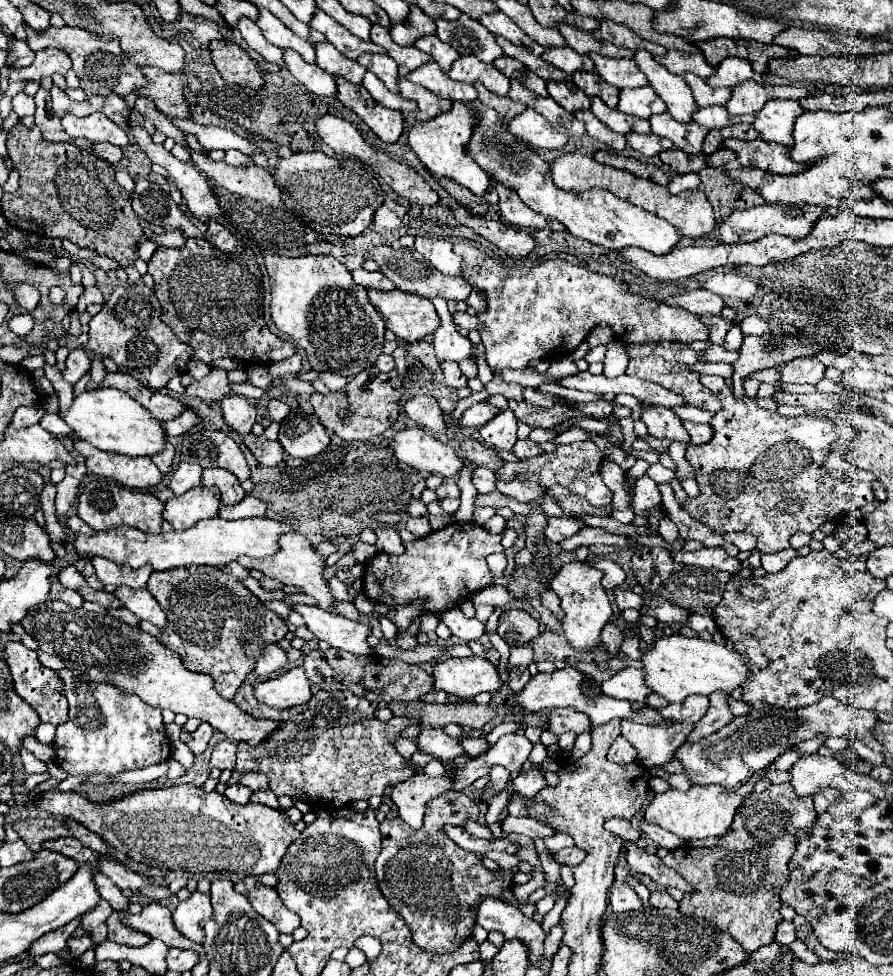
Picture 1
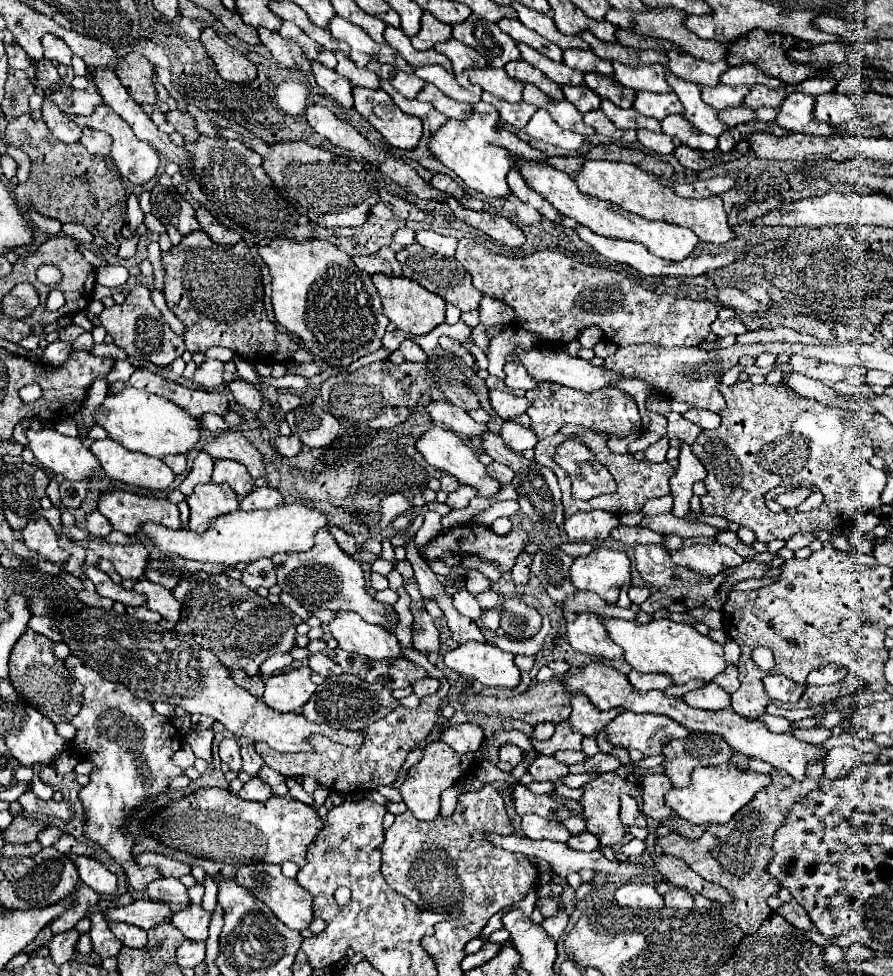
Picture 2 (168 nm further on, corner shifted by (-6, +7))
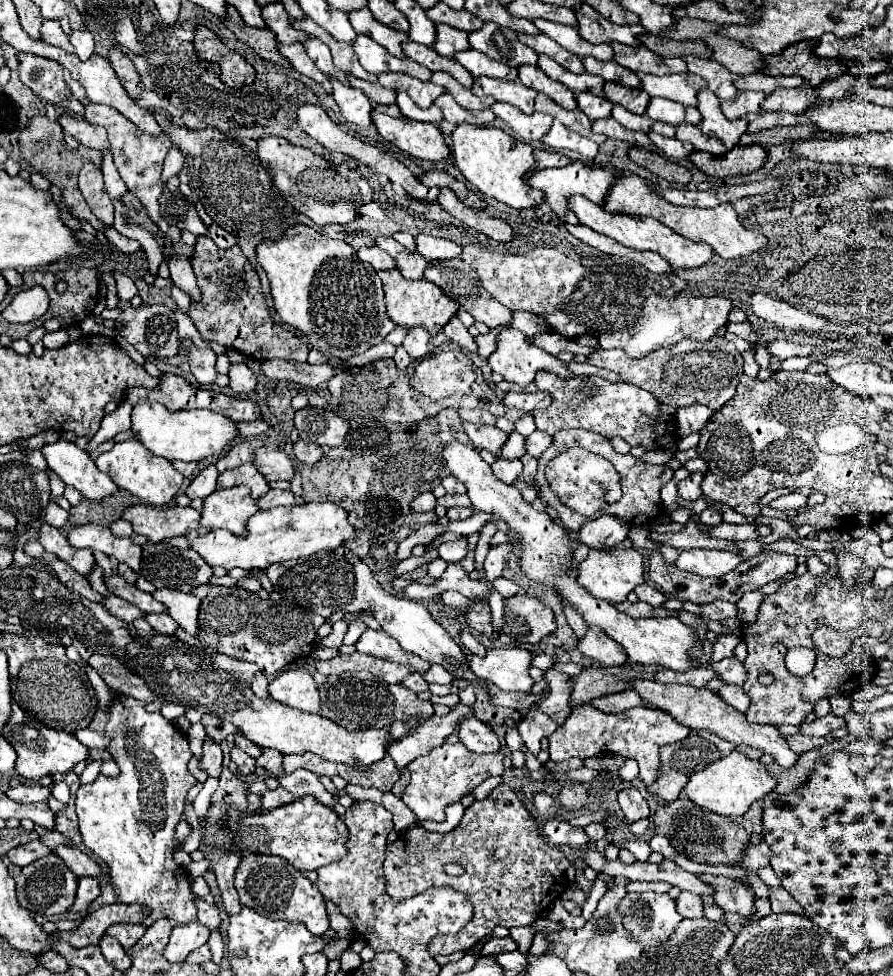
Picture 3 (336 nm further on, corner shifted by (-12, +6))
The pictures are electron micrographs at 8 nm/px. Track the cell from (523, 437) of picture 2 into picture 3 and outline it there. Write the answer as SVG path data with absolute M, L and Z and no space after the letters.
M535 431L527 437L527 453L533 455L535 459L539 459L541 453L551 445L551 441L553 441L551 435L547 435L543 431Z

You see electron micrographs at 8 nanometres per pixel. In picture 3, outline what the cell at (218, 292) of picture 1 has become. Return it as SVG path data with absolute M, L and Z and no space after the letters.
M197 237L191 265L203 297L201 303L191 303L189 317L203 339L217 341L219 345L229 349L237 349L243 355L255 357L257 361L267 361L273 357L307 361L309 349L301 341L301 337L273 323L261 291L259 275L237 245L219 249L211 237Z

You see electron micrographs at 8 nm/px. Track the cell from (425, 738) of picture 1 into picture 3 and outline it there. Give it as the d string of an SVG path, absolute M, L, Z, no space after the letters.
M469 715L459 721L457 735L461 743L473 753L497 753L501 749L497 735L485 723L481 723L475 715Z

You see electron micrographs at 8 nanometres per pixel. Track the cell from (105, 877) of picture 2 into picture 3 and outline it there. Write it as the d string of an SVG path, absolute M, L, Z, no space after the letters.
M59 845L53 849L55 855L59 855L63 859L63 863L77 875L77 877L99 877L99 867L97 863L87 857L85 853L81 853L75 847L67 847L67 845Z

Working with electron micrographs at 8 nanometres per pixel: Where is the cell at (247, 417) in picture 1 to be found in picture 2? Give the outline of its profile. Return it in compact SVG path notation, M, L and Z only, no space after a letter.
M233 380L229 384L229 390L239 406L243 406L255 414L261 410L261 394L253 384L249 384L245 380Z

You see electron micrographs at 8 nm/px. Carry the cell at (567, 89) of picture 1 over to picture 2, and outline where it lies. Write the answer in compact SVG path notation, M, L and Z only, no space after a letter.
M565 84L561 90L565 94L565 100L569 100L571 104L575 104L577 110L583 112L583 114L599 108L601 98L595 92L591 92L585 84L581 84L581 86L567 86Z

